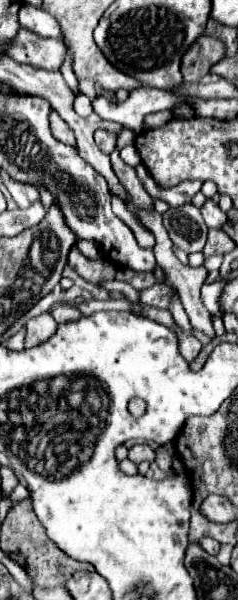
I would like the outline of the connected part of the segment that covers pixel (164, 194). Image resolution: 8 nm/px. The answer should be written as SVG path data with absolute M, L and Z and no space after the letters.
M142 163L136 166L135 170L148 194L153 199L160 198L164 202L168 202L170 208L180 208L182 204L190 202L192 196L196 192L200 192L200 188L202 188L202 182L196 180L196 182L182 182L182 184L178 184L174 188L162 189L155 186L155 181Z

